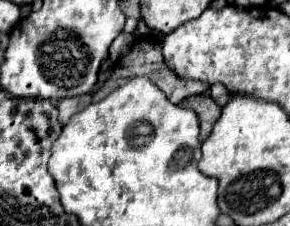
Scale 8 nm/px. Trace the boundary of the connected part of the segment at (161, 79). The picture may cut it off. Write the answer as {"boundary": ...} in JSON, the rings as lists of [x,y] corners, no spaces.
{"boundary":[[[139,39],[139,43],[135,43],[131,47],[131,51],[121,57],[121,63],[117,63],[117,67],[113,69],[109,81],[103,85],[103,93],[109,93],[111,89],[123,85],[125,81],[133,79],[133,77],[139,77],[139,75],[145,75],[151,79],[151,83],[155,83],[167,97],[171,103],[181,103],[183,99],[191,97],[191,95],[201,95],[205,91],[209,91],[209,83],[203,83],[203,81],[193,81],[193,79],[181,79],[163,59],[163,51],[161,51],[161,41],[155,41],[155,39]]]}

